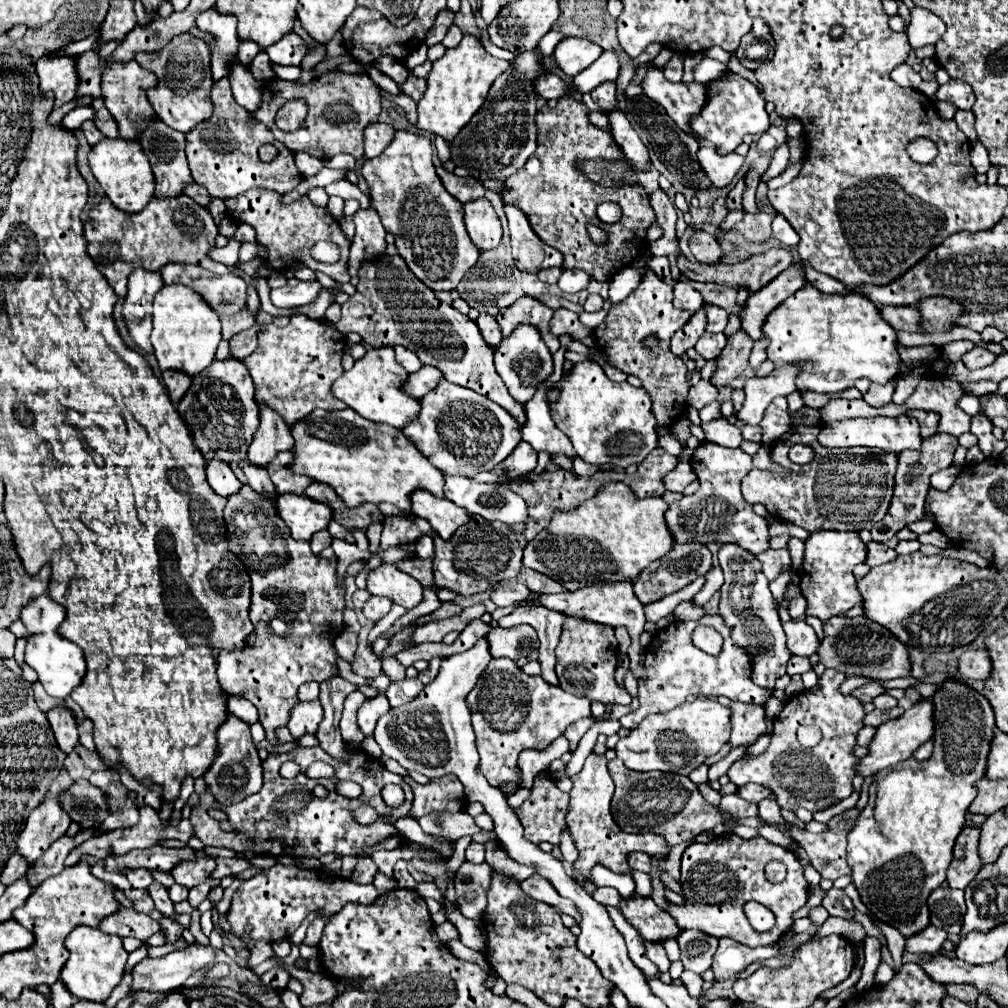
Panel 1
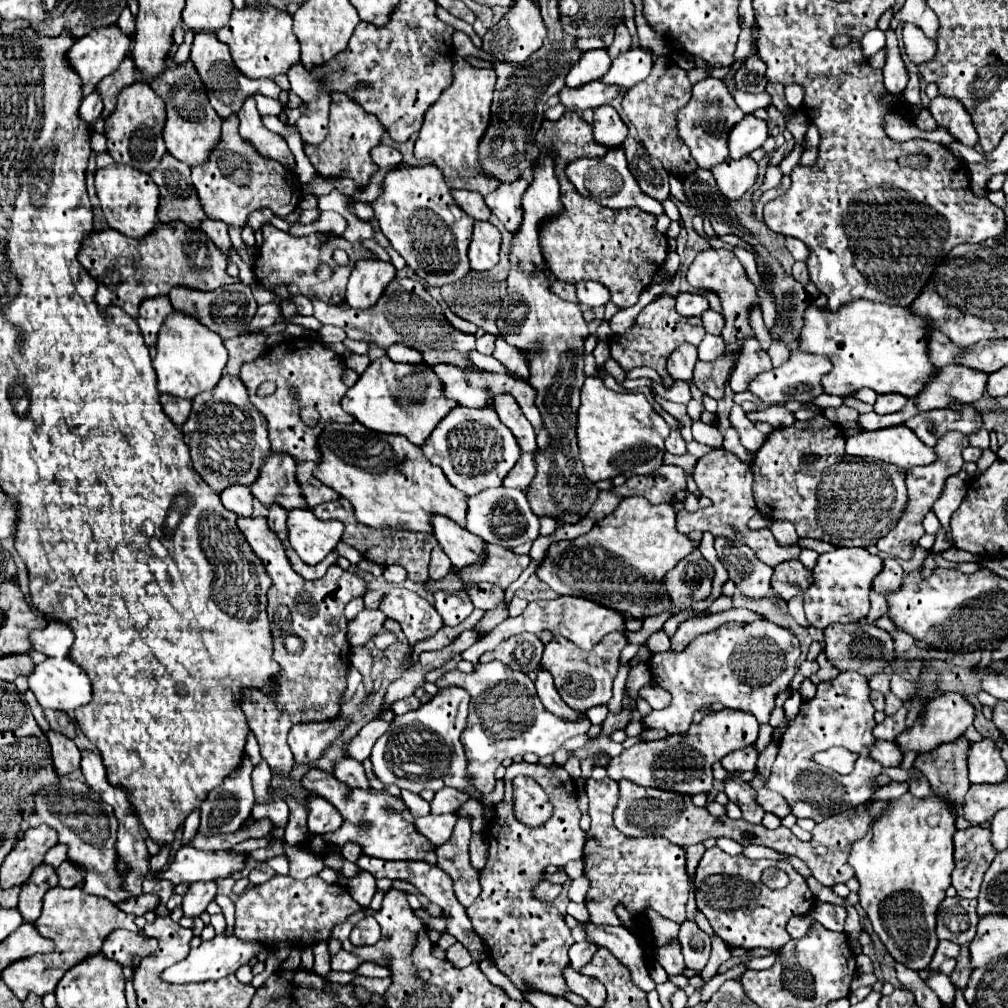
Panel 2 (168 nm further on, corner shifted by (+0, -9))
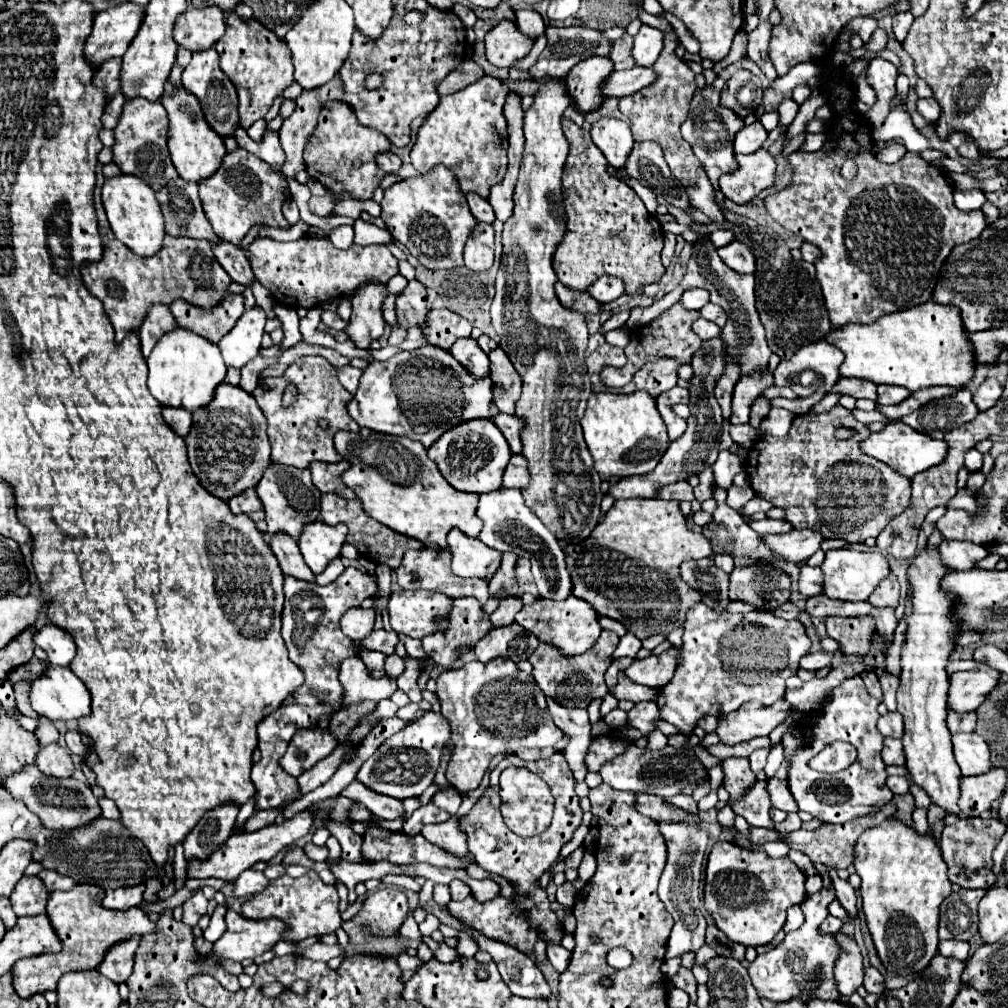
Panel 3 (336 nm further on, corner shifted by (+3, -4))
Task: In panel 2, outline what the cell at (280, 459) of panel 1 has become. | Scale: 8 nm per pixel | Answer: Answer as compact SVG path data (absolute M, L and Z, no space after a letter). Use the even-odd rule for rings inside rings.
M301 461L301 463L297 463L297 483L299 483L299 487L301 487L305 505L307 505L309 509L313 509L313 507L319 505L319 503L333 501L333 499L339 497L333 489L325 487L323 483L319 483L319 481L313 477L313 467L315 467L313 461Z

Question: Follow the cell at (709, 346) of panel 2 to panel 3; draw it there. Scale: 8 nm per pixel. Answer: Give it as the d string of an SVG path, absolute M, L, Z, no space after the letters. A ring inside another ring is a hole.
M698 318L698 320L694 320L692 330L694 330L702 340L710 340L710 338L714 338L714 336L720 334L720 328L718 328L716 324L712 324L710 320L706 320L706 318Z

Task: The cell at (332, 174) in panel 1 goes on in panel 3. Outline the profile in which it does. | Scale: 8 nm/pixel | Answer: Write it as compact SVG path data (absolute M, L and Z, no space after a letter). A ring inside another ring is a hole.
M444 166L432 168L426 176L408 178L390 186L382 200L382 220L394 240L404 244L410 254L430 270L462 266L464 244L478 224L466 204L466 196L462 194L456 176Z

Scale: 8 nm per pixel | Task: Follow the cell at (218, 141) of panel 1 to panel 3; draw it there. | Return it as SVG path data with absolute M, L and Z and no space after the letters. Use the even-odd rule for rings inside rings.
M238 148L232 154L226 154L224 164L220 166L220 170L216 172L216 176L210 176L208 180L202 180L198 184L200 188L200 198L202 198L202 206L204 206L204 214L208 218L208 222L212 224L214 234L220 240L226 240L234 246L240 246L240 240L248 234L248 230L252 226L276 226L276 228L290 228L288 220L282 216L282 204L290 198L288 194L288 184L284 180L284 176L276 174L270 170L270 164L266 164L264 160L260 160L258 156L246 152L244 148Z

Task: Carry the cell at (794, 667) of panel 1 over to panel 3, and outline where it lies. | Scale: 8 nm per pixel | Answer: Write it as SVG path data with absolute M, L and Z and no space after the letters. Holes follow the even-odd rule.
M814 652L814 654L808 654L808 656L804 656L800 660L800 668L810 670L810 672L816 672L820 668L830 666L832 664L832 658L834 658L834 654L830 654L830 652Z

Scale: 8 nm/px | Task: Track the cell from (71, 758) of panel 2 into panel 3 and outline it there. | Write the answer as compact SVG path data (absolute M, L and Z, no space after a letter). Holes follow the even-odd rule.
M60 744L44 746L36 756L36 766L46 776L54 776L54 778L70 778L74 774L72 756L68 754L68 748Z

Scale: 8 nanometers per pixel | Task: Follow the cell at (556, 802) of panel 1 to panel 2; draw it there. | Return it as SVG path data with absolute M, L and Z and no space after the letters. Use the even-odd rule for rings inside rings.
M513 763L505 773L505 795L497 805L495 819L489 821L485 837L489 843L489 859L481 869L481 895L475 905L467 909L467 915L487 943L487 955L495 967L507 975L521 991L541 991L553 997L565 997L569 991L563 971L567 969L567 951L575 943L563 915L553 905L543 905L531 897L531 885L541 881L547 865L563 867L565 863L581 857L583 831L579 827L579 807L575 781L567 775L563 765L531 765ZM515 775L527 775L535 779L553 803L553 815L543 827L523 827L513 813L513 779Z

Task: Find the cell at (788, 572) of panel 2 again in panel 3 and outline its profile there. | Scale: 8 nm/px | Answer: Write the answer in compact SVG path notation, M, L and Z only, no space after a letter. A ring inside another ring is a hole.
M802 566L800 568L800 580L798 580L800 592L804 596L818 596L824 592L824 574L820 568L812 568L812 566Z

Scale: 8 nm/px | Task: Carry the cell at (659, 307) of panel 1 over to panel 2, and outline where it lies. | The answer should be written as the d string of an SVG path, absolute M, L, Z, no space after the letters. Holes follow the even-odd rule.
M661 295L653 303L649 303L633 321L633 325L623 333L615 335L611 341L611 357L621 365L623 371L631 371L635 367L651 367L655 369L663 383L671 383L671 377L667 373L667 357L671 351L675 351L677 345L681 343L693 343L699 345L701 339L705 337L705 329L701 325L701 317L683 317L675 311L675 297L671 295Z

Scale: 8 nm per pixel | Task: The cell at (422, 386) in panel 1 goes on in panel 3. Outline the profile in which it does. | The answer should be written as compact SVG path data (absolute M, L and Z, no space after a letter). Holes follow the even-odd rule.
M474 338L456 340L456 344L450 348L450 352L452 352L452 356L456 356L456 360L460 360L472 372L472 376L490 374L488 356L482 352L482 348L478 346L478 342Z

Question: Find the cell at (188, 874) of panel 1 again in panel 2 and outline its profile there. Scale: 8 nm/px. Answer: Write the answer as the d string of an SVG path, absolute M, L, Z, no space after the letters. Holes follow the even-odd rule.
M199 881L189 885L181 905L185 917L199 917L207 909L207 905L215 899L215 895L217 895L217 881L207 881L207 883Z

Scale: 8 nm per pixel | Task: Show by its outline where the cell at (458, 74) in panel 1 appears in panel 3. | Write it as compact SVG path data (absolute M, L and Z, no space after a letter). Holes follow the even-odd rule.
M484 76L474 84L440 98L440 104L430 112L428 120L420 126L416 144L412 148L412 164L420 174L442 164L452 170L462 186L462 192L476 192L482 198L490 194L494 184L504 180L508 168L508 136L502 106L510 88L492 76Z

